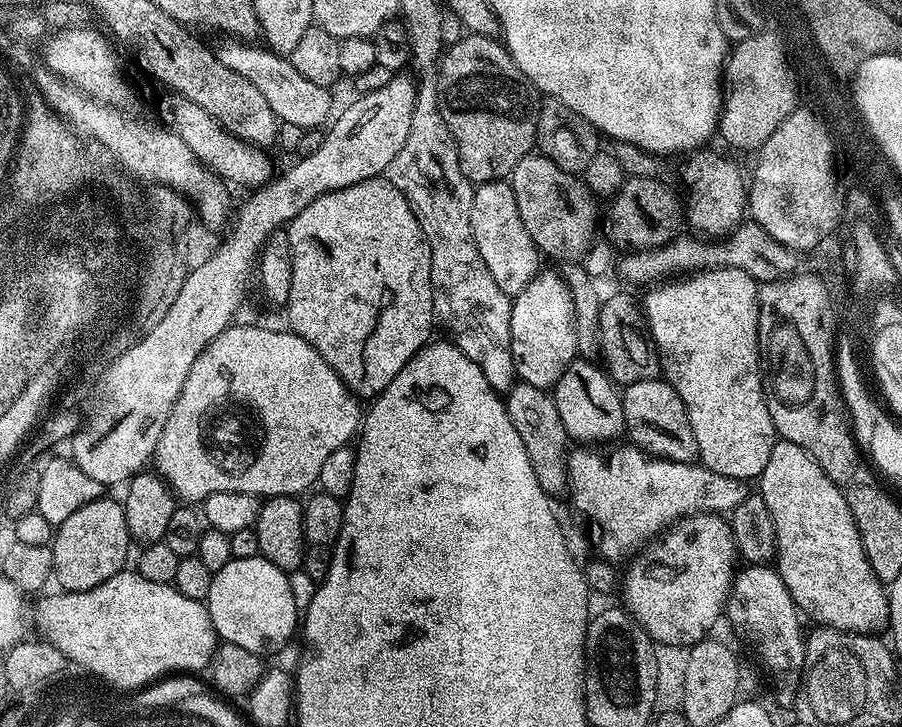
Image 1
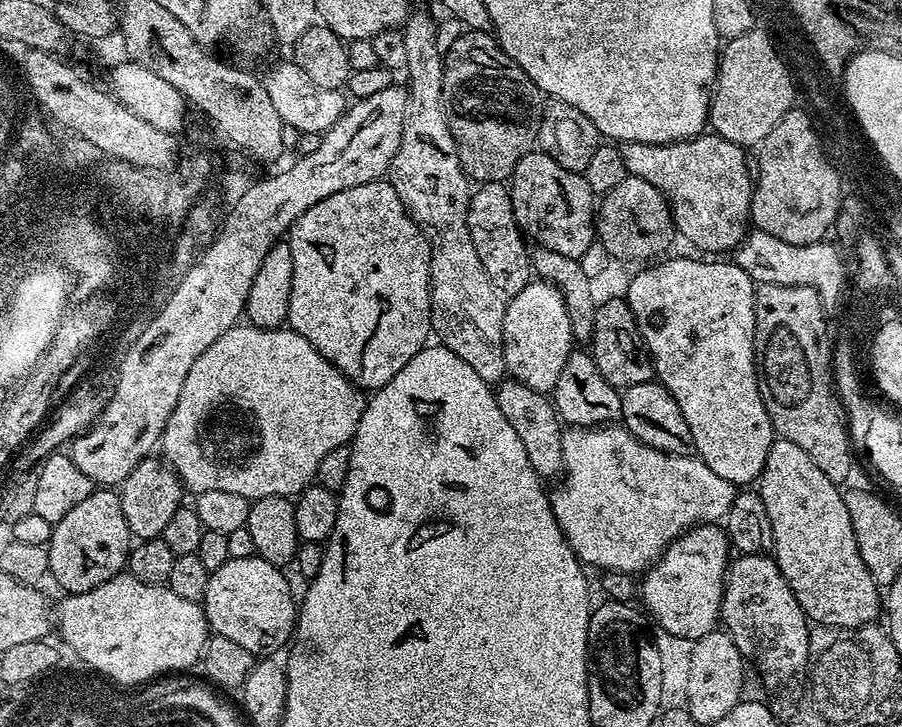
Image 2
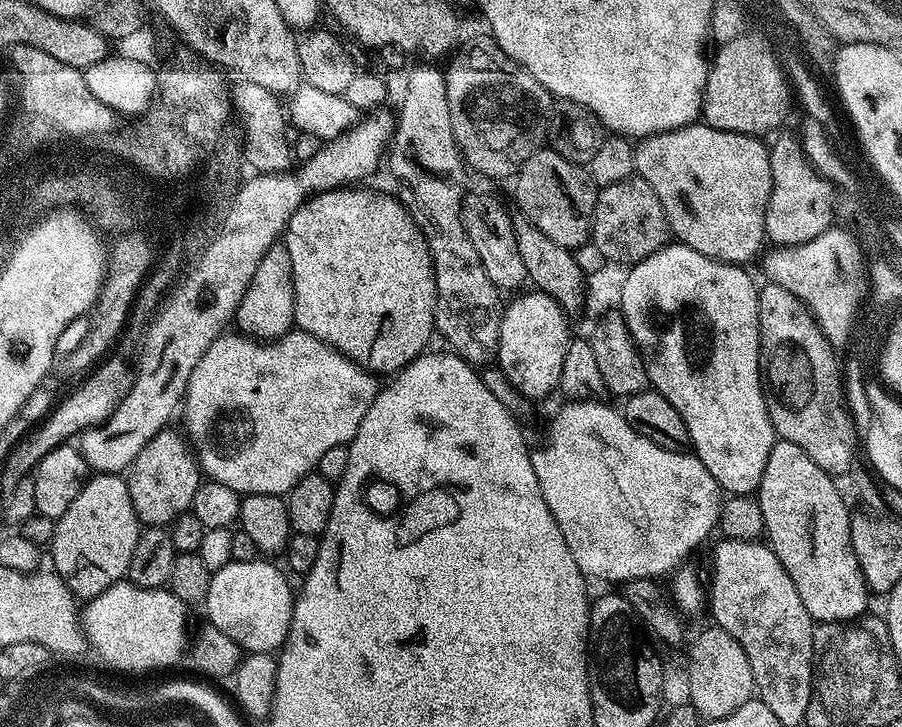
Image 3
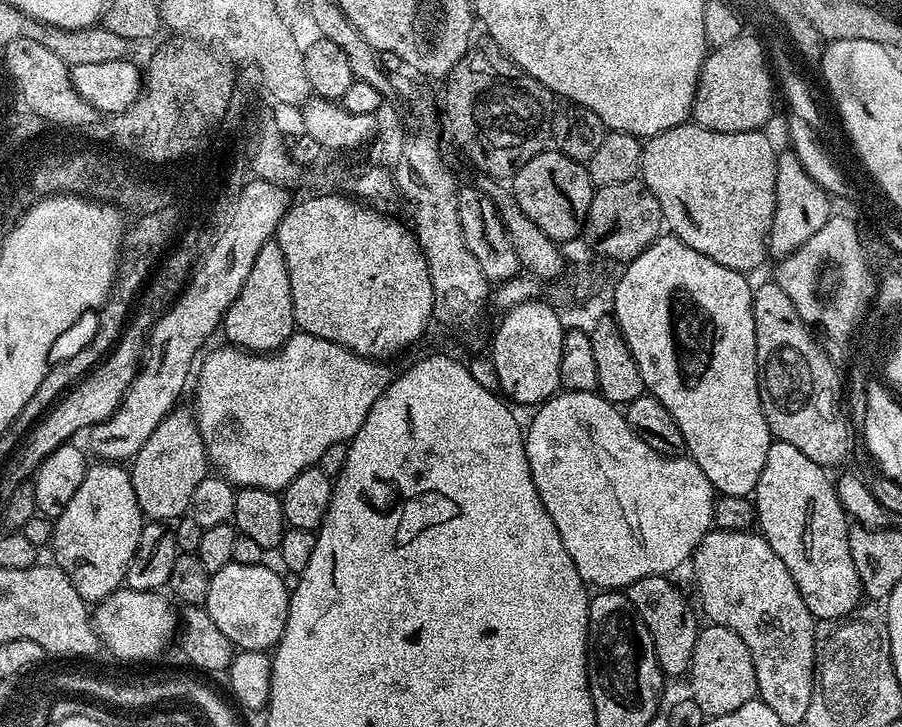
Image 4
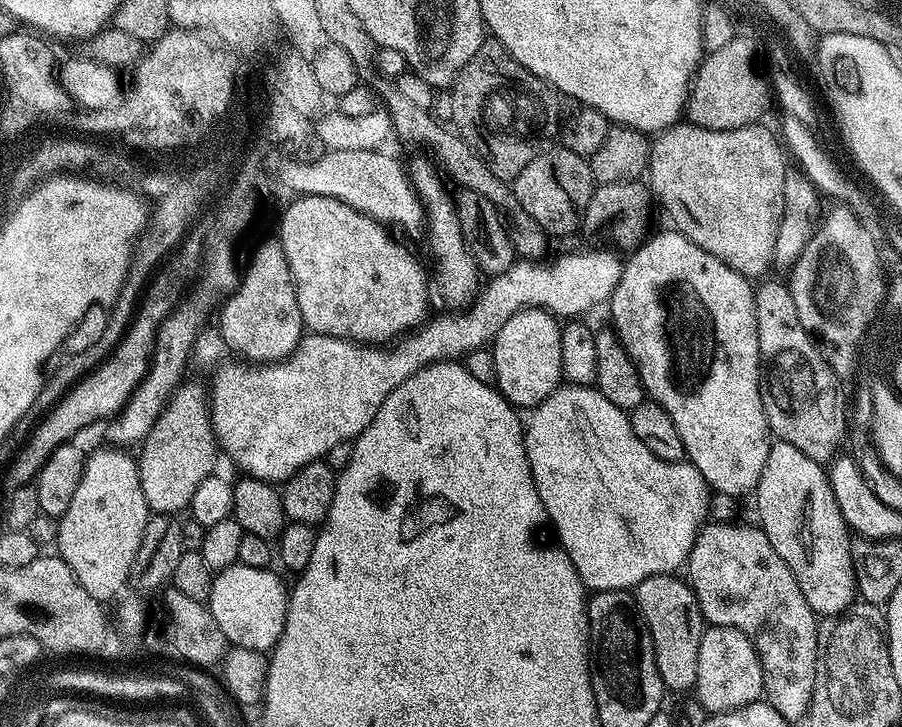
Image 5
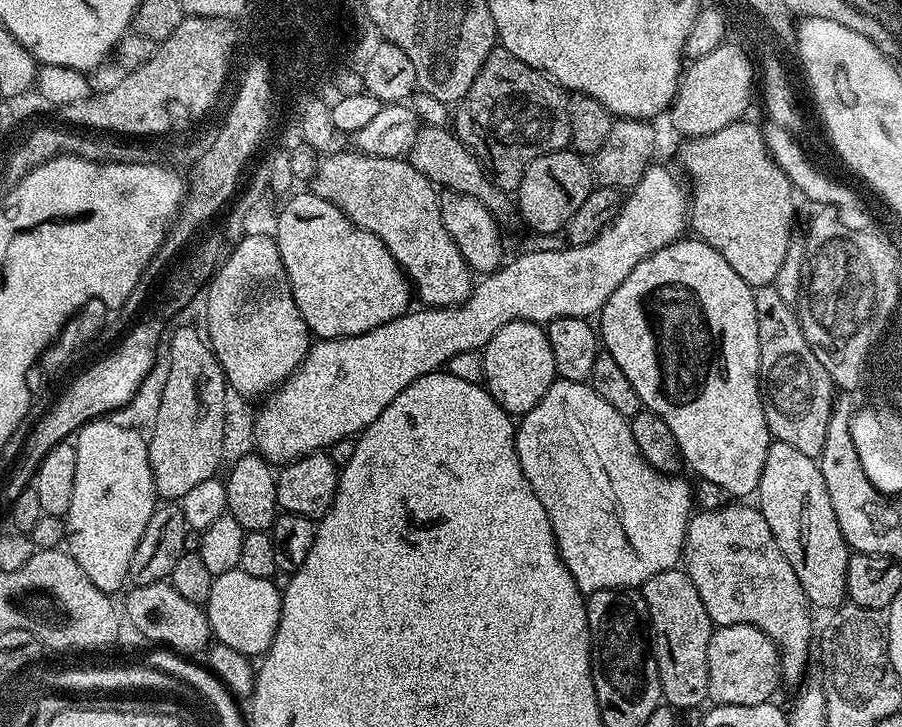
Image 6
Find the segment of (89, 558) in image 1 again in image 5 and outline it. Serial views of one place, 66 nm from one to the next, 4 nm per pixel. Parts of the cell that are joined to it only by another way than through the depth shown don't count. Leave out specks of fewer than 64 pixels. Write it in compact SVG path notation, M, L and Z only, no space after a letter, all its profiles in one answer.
M107 447L87 453L82 482L78 482L70 510L59 517L56 530L58 555L90 598L114 598L125 591L150 517L136 460L119 447Z

